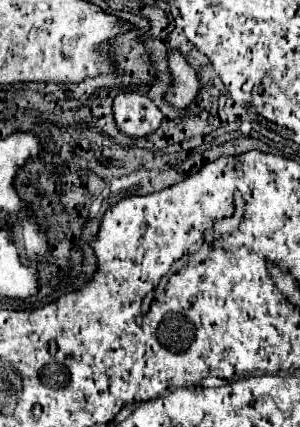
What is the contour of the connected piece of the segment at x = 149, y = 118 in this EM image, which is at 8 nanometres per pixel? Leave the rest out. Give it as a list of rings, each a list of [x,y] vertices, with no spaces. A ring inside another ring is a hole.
[[[136,90],[116,94],[112,110],[118,128],[126,136],[146,136],[154,132],[162,122],[162,112],[158,106]]]

